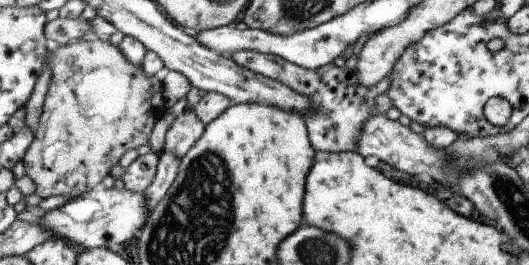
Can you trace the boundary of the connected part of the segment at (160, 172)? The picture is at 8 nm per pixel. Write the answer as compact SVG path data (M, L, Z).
M169 151L161 154L161 160L157 169L157 176L154 183L146 190L145 194L149 198L149 214L166 197L171 190L178 172L181 160Z

